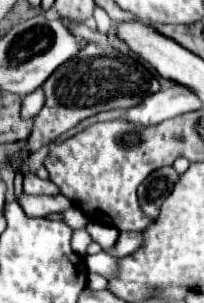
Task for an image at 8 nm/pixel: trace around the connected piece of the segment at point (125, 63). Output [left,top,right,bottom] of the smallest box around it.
[18,44,160,196]

